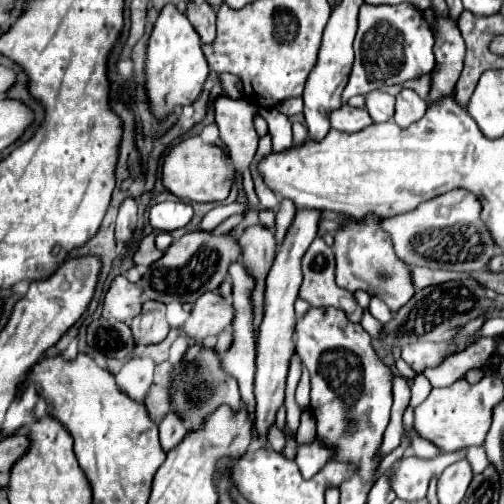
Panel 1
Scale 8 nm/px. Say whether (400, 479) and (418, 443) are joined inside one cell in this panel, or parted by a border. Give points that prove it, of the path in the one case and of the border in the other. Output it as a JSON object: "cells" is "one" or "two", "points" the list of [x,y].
{"cells":"two","points":[[412,456],[432,460],[433,458],[436,458],[440,453]]}

